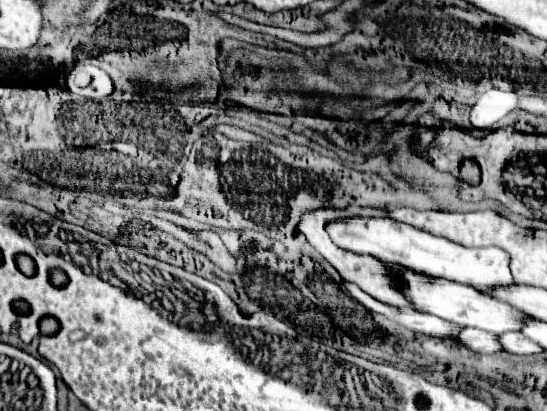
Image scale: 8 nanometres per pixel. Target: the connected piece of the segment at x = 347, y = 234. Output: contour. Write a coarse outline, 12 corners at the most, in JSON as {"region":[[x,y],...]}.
{"region":[[391,217],[333,219],[333,243],[477,289],[513,283],[501,247]]}

